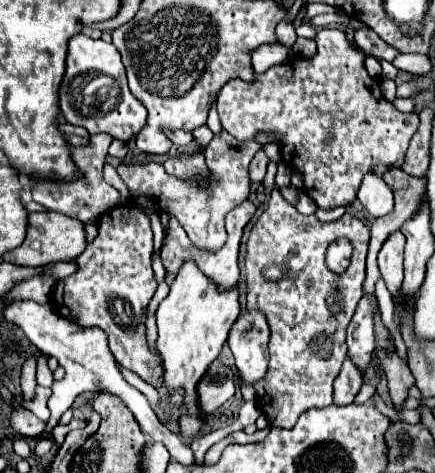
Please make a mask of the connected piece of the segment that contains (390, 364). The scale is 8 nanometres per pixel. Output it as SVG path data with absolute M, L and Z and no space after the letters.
M392 352L392 354L394 356L384 356L384 360L380 360L380 368L388 378L388 388L390 388L394 410L400 412L404 402L408 400L408 390L414 386L414 376L406 360L402 360L398 352Z

